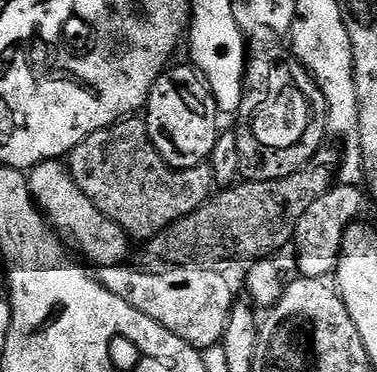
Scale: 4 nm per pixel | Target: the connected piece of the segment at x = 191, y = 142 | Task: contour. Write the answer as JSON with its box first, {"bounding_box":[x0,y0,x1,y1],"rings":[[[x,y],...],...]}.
{"bounding_box":[143,65,219,171],"rings":[[[192,65],[170,66],[151,85],[149,100],[143,108],[143,118],[149,130],[149,140],[169,167],[178,171],[202,166],[210,158],[219,134],[219,112],[213,90],[204,75]]]}

